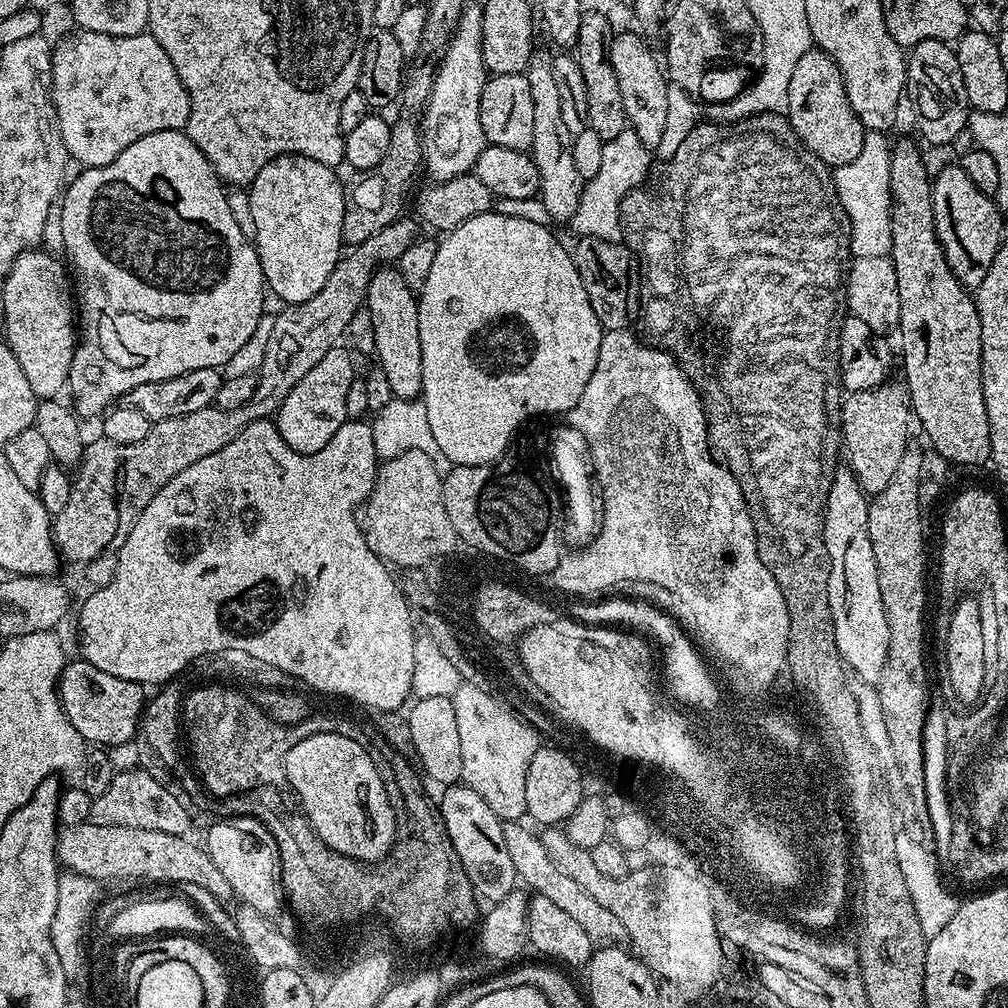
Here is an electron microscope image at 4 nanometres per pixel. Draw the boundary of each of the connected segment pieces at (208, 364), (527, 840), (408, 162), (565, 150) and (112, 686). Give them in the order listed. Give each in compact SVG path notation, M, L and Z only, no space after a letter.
M174 130L146 134L138 138L138 142L126 146L126 150L122 150L122 154L114 158L114 162L97 168L85 167L71 180L72 177L63 189L58 207L62 214L63 255L68 256L67 263L74 277L74 296L78 301L78 324L82 329L67 382L67 387L70 392L72 388L72 396L76 399L74 411L77 416L87 418L87 416L97 415L96 417L99 417L105 409L117 403L116 396L127 397L128 392L134 390L134 386L142 386L142 382L158 382L166 378L174 378L178 374L186 374L190 370L223 369L224 364L230 362L230 358L234 358L234 354L238 354L238 350L242 350L246 342L250 342L252 335L261 331L260 319L264 316L266 285L260 259L256 253L256 245L249 236L242 234L238 222L234 222L234 214L230 214L230 202L225 185L202 154L202 150L198 150L198 146L190 142L187 134Z
M508 822L504 826L506 851L510 853L510 859L514 862L514 870L519 883L535 895L550 898L550 902L554 902L554 906L559 906L566 915L574 918L574 922L578 922L578 926L582 926L582 930L586 930L593 945L619 945L626 936L622 922L618 922L618 917L610 914L610 910L598 906L598 902L593 896L586 894L586 890L582 890L582 886L578 886L578 882L574 882L574 878L570 878L570 874L566 874L562 870L558 870L558 866L554 866L554 858L550 858L550 854L546 854L546 846L542 846L539 835L535 831L532 833L526 825L527 823L524 822Z
M416 64L407 69L404 77L404 86L402 89L402 105L404 109L400 112L397 120L391 121L392 129L390 130L390 150L386 150L386 158L378 162L369 172L357 175L356 181L350 183L344 189L344 213L342 214L342 234L344 235L344 244L355 246L366 242L366 238L374 238L378 230L390 226L390 222L401 219L404 208L404 195L408 192L408 179L422 168L422 157L420 155L420 120L418 117L423 113L424 106L430 98L432 89L432 78L434 75L433 65Z
M533 51L532 61L526 69L526 75L530 82L530 94L534 97L534 142L530 149L532 160L538 166L538 178L540 179L540 191L538 200L544 203L544 208L556 220L571 221L573 214L578 210L578 202L582 202L585 181L582 174L574 167L574 150L572 149L573 133L566 130L566 121L562 118L562 106L558 95L558 86L554 83L554 70L552 69L552 56L549 53Z
M76 658L73 664L72 661L65 663L59 690L66 718L70 718L74 730L78 730L89 745L113 746L137 739L146 703L145 685L126 678L114 678L114 674L106 674L106 670L98 670L98 666Z

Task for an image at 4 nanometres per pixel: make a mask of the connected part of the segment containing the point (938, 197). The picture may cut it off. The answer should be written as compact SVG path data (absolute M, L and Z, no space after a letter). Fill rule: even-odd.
M959 163L946 165L931 181L934 226L946 262L963 288L975 290L982 278L990 274L990 262L994 262L994 254L998 254L1000 234L1006 228L1005 217L995 199L982 194Z

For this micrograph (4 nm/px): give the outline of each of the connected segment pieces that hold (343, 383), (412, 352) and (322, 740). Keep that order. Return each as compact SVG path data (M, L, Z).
M347 347L331 348L326 358L322 358L322 362L318 362L318 366L314 366L314 370L310 370L310 374L306 374L306 378L302 378L302 382L298 382L290 394L286 394L286 402L282 402L276 411L274 423L290 450L302 454L314 454L322 450L348 420L346 393L358 376L358 372L352 369L351 355L353 353Z
M392 266L379 268L372 276L366 297L366 310L374 326L375 359L390 382L393 397L417 399L422 393L422 342L418 330L417 293L402 282L402 274Z
M322 733L291 748L284 763L287 787L296 791L299 807L318 838L333 850L361 862L384 859L398 835L396 812L392 809L388 788L372 759L373 753L353 739Z

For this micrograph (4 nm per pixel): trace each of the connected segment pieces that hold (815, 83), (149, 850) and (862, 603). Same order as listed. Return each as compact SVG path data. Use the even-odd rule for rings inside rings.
M815 46L802 54L798 66L794 66L786 115L788 125L804 143L806 150L810 150L823 164L833 169L850 162L862 151L866 129L858 114L854 114L854 106L850 106L840 67Z
M85 821L76 827L64 828L57 837L56 855L61 865L80 876L107 882L107 880L148 880L198 884L223 905L235 901L233 886L214 865L207 849L188 840L189 837L165 834L162 831L140 830L137 827L98 826Z
M847 466L837 467L830 482L830 494L824 507L824 541L830 558L830 582L828 583L828 601L830 614L834 622L834 638L838 642L840 657L845 665L860 680L869 686L880 679L890 646L890 626L886 622L886 610L882 606L882 590L878 590L878 566L874 562L874 546L870 546L868 533L869 497L862 490L858 478Z

